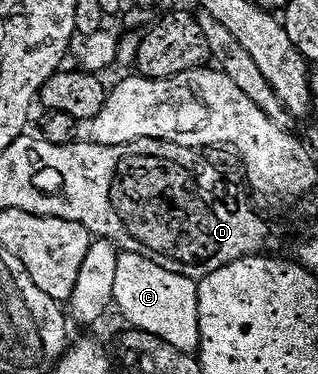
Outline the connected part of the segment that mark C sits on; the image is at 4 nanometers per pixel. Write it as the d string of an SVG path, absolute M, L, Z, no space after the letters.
M121 252L114 274L112 300L131 328L160 336L178 349L192 351L199 346L198 303L193 278L166 271L158 267L158 263L150 263L150 259L137 253Z

